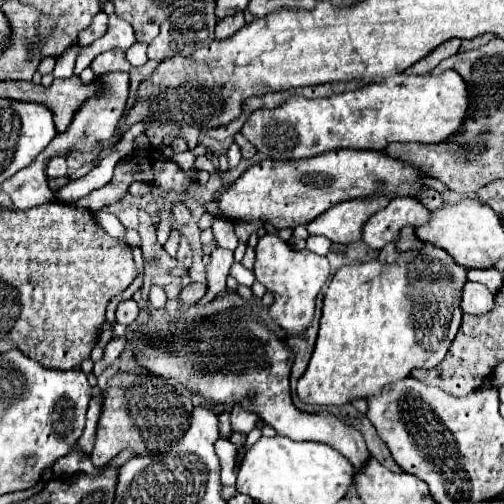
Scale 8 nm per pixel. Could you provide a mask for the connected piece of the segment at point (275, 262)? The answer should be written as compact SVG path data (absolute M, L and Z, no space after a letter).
M265 234L255 246L255 276L273 294L273 304L269 306L271 320L283 328L289 336L303 334L315 314L315 298L321 286L329 278L329 262L325 256L315 256L307 250L293 250L277 234Z

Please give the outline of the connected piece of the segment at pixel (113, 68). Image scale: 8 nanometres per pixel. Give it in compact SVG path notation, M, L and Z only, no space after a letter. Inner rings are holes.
M111 50L111 52L103 52L99 54L93 62L91 68L95 72L97 78L111 74L111 72L129 72L131 64L125 60L125 52L123 50Z

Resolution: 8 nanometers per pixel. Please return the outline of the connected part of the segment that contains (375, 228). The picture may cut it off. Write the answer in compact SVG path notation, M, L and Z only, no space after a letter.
M393 198L387 208L383 208L375 216L371 216L371 220L367 220L367 224L363 228L363 242L369 244L373 250L381 250L385 244L399 240L401 228L405 228L405 226L417 228L421 224L427 224L429 220L431 220L431 214L419 200L415 200L415 198Z

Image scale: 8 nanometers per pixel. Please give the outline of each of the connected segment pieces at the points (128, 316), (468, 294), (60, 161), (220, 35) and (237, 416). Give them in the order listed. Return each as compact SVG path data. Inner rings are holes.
M127 300L127 302L121 302L119 308L117 308L117 322L119 324L131 324L137 320L137 314L139 314L139 306L135 300Z
M465 282L461 294L461 310L465 314L483 314L491 310L495 296L479 282Z
M61 156L51 158L49 164L47 164L47 176L49 178L63 178L63 176L67 176L67 162L65 162L65 158L61 158Z
M235 14L235 16L229 16L229 18L223 18L217 22L217 28L215 28L215 38L217 40L225 40L225 38L231 38L237 30L241 30L245 26L245 18L243 14Z
M235 404L233 410L231 410L231 426L233 430L237 432L243 432L243 434L249 434L251 428L257 424L259 416L255 412L249 412L247 408L243 408L241 404Z

